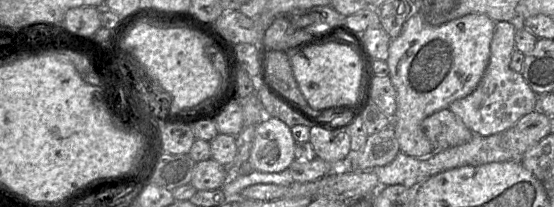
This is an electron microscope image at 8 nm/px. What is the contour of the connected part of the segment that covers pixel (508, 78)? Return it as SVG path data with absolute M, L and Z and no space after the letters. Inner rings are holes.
M496 22L491 42L488 66L476 89L464 98L452 102L448 109L457 115L473 132L482 136L502 133L521 117L537 110L538 95L530 88L521 73L511 69L518 22Z

